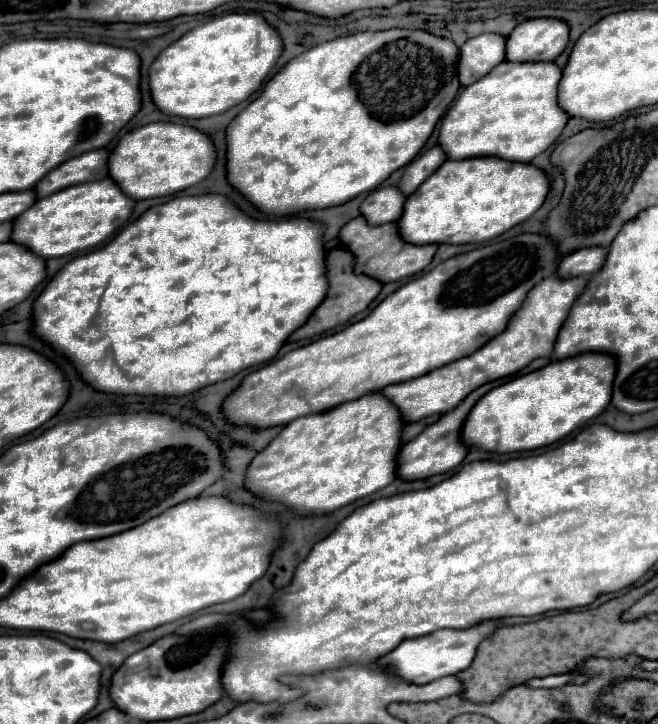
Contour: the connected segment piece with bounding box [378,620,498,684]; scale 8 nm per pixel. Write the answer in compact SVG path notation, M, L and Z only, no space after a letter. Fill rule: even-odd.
M486 620L486 622L480 622L466 630L438 630L428 636L404 640L398 648L394 648L386 656L382 656L378 662L382 668L392 668L396 676L400 676L408 682L416 682L416 684L432 682L436 678L442 678L448 674L458 674L470 666L478 644L494 634L496 624L498 624L496 620Z

